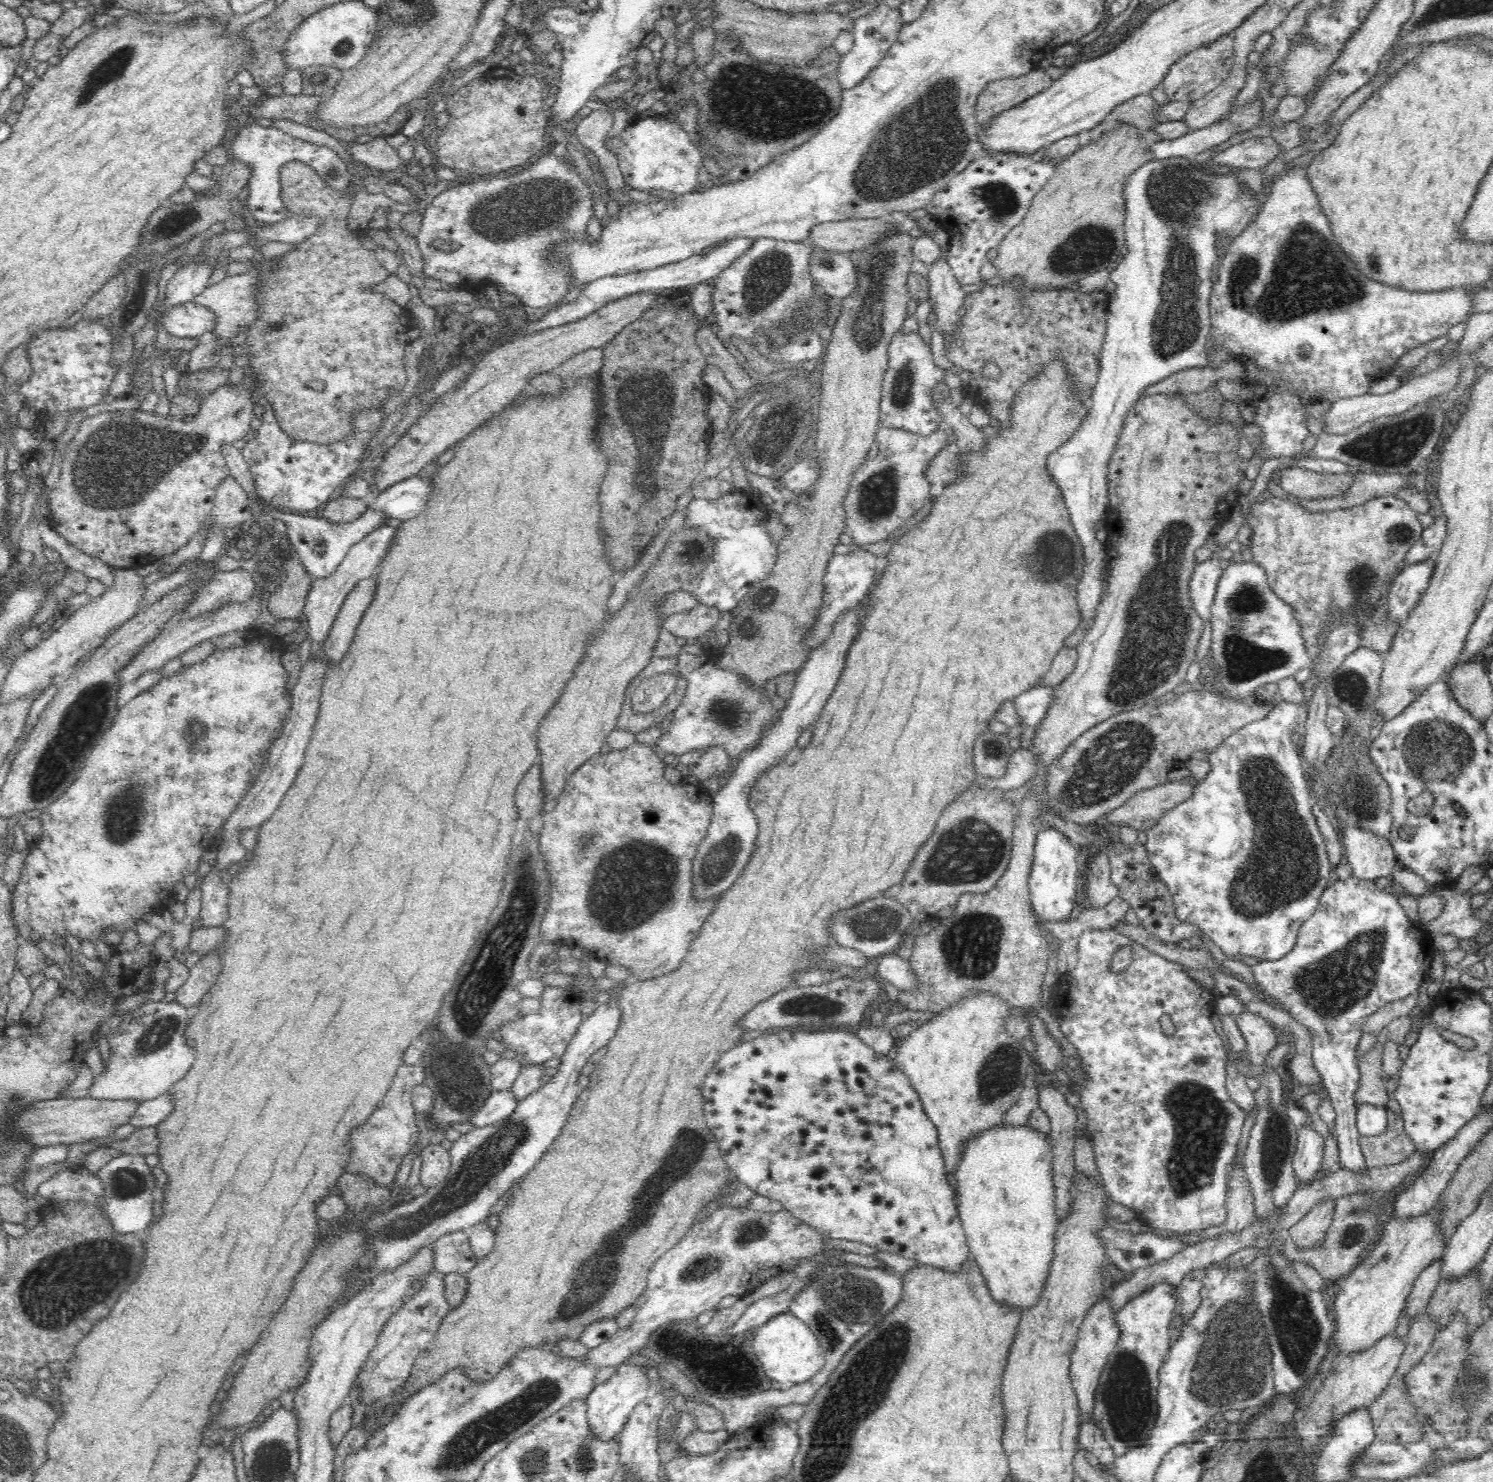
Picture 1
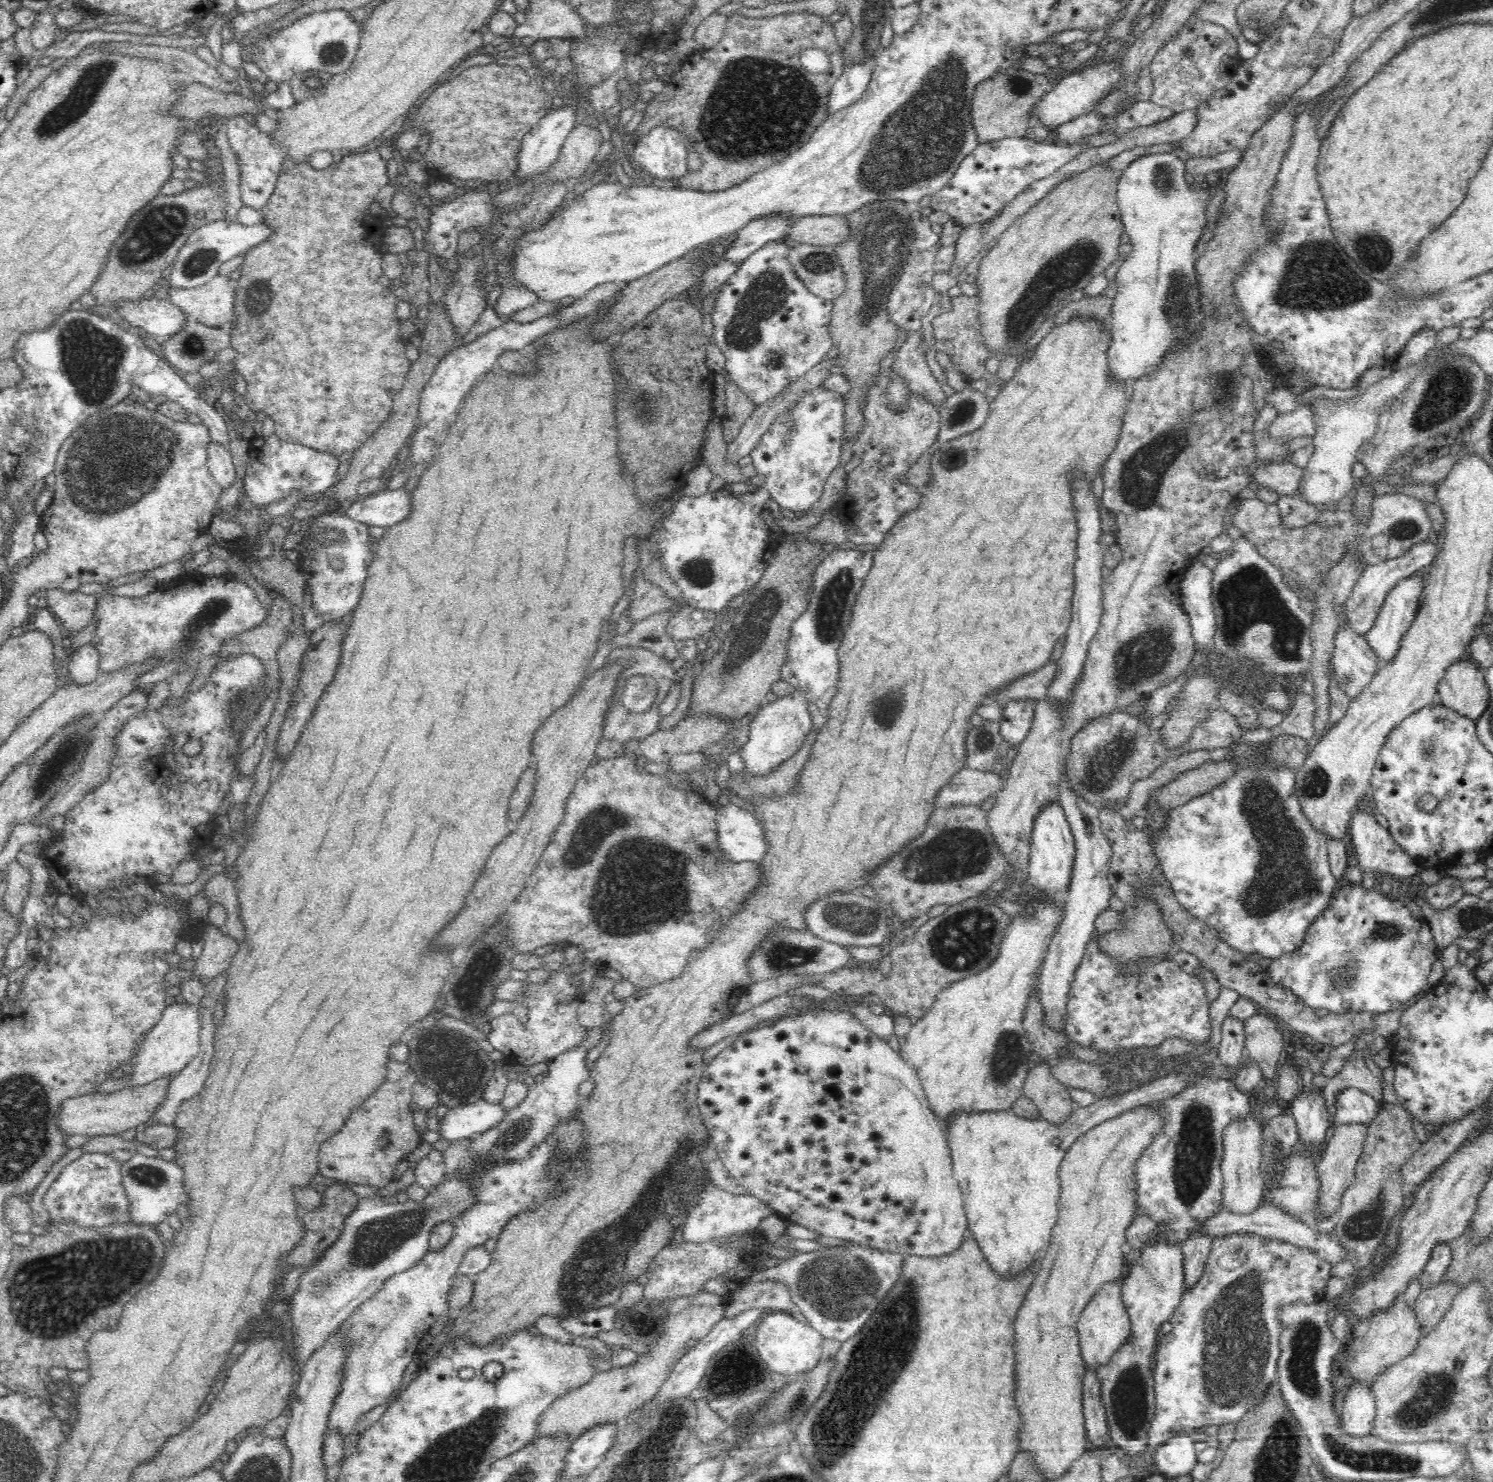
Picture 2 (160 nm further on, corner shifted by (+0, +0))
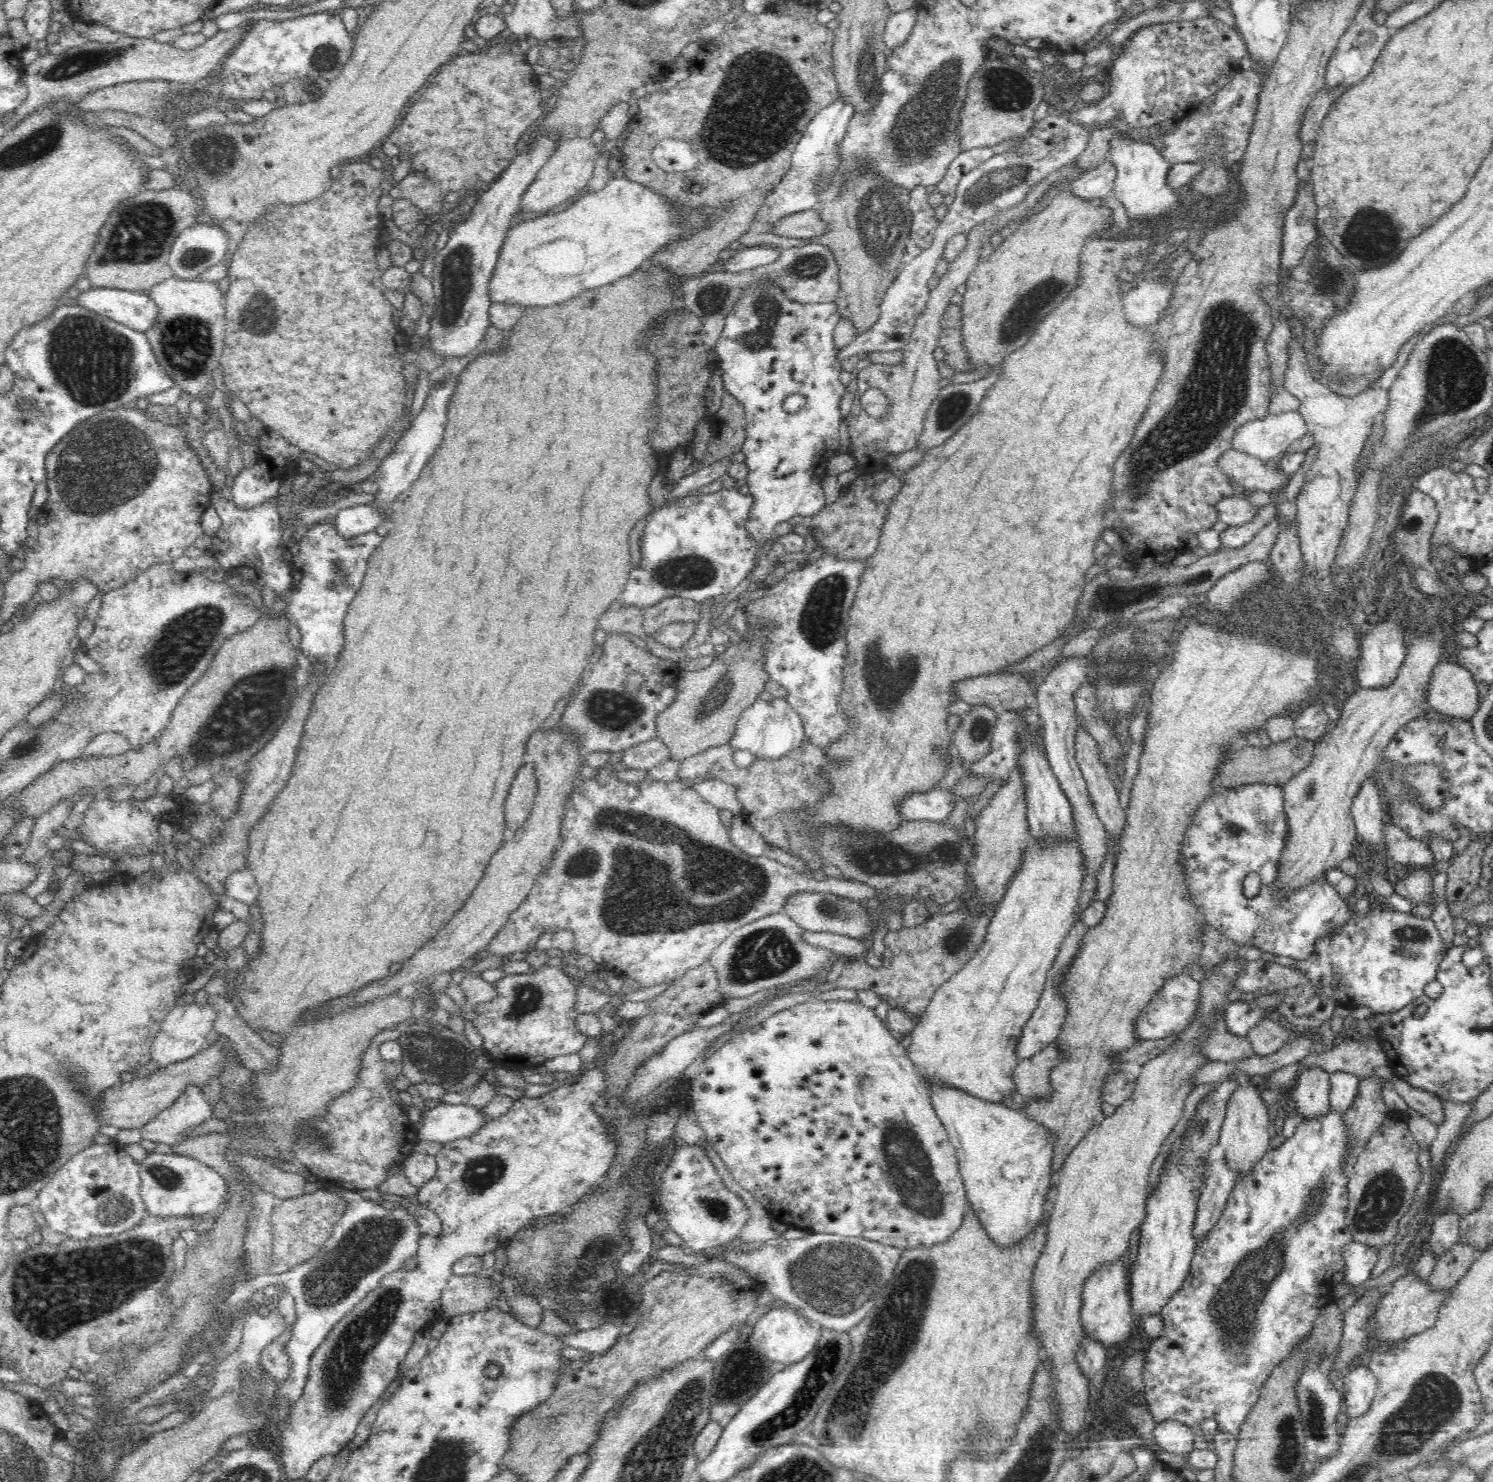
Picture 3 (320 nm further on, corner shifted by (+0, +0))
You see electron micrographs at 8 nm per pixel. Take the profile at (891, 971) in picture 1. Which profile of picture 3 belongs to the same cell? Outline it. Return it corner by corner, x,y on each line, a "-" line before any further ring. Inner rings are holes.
804,931
801,935
808,944
827,948
836,956
849,959
849,961
862,954
862,952
866,952
866,946
862,942
844,935
812,931

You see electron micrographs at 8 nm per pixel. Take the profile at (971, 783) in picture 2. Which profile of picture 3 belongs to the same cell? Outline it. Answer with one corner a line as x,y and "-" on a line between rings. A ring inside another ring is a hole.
951,788
908,793
897,806
904,821
943,821
954,808

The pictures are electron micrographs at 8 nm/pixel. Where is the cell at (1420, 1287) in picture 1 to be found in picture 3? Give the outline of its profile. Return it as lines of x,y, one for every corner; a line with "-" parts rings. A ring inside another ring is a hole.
1454,1211
1436,1216
1431,1224
1431,1234
1426,1239
1426,1250
1439,1256
1460,1239
1460,1215

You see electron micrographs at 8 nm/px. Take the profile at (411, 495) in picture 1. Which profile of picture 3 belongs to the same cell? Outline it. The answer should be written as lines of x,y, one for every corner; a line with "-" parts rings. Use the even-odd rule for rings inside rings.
364,504
339,510
333,520
337,533
344,538
351,538
375,530
380,524
387,524
384,520
388,518
387,512

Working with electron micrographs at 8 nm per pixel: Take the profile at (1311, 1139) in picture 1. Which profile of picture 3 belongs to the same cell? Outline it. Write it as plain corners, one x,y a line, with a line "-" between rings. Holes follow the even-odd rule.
1322,1067
1301,1068
1289,1100
1292,1114
1300,1116
1302,1120
1314,1120
1328,1114
1331,1109
1330,1087
1330,1073

